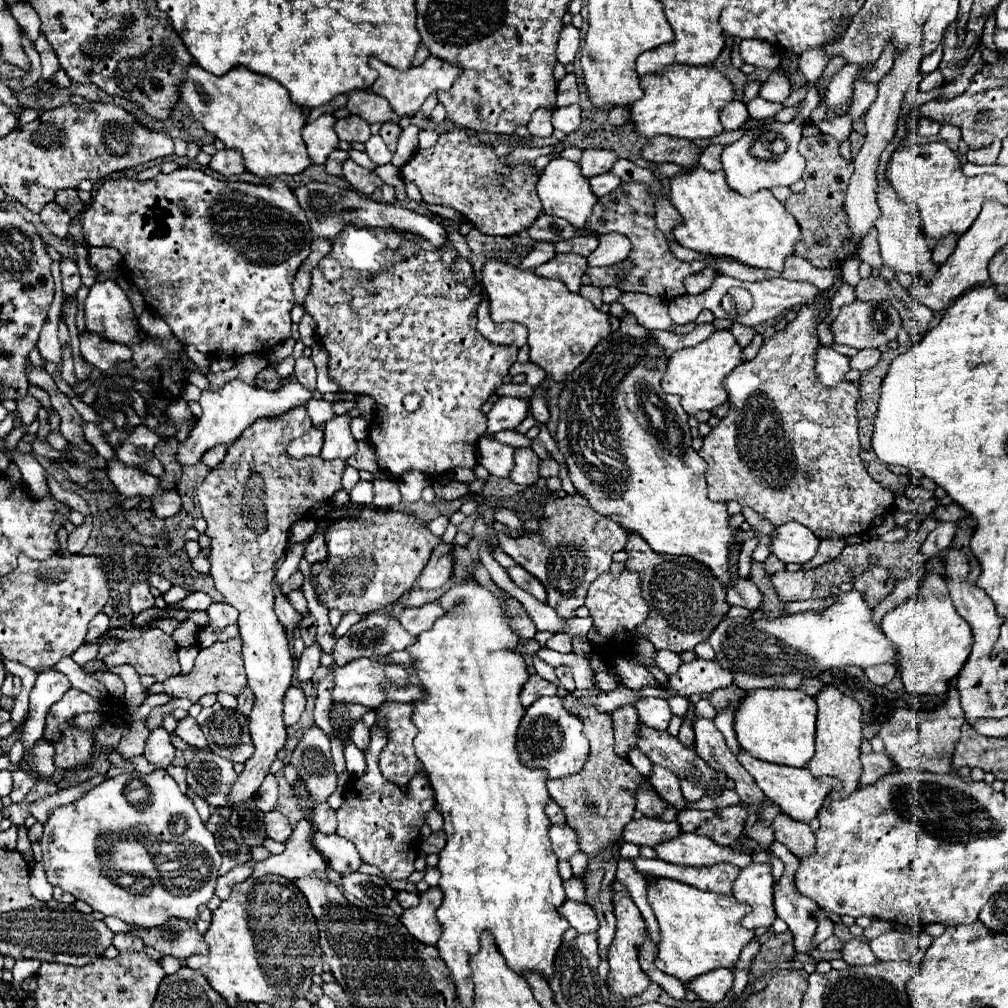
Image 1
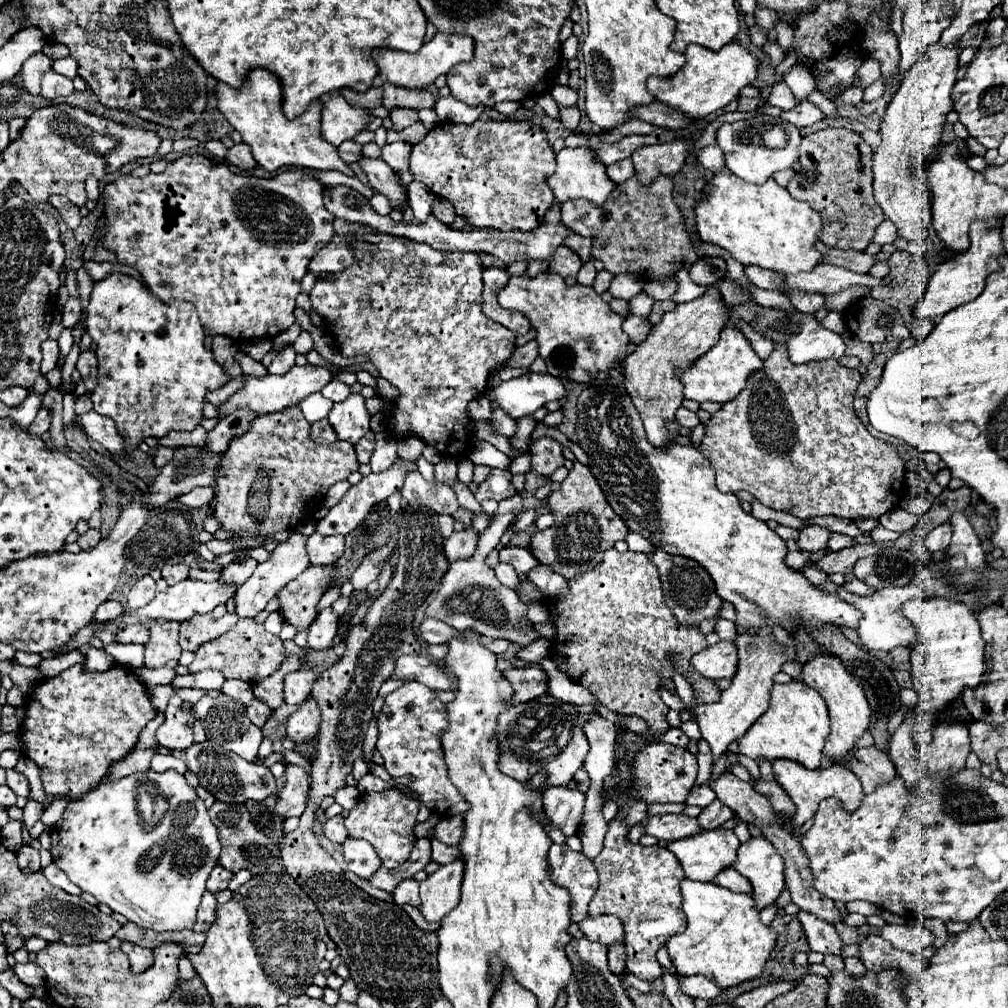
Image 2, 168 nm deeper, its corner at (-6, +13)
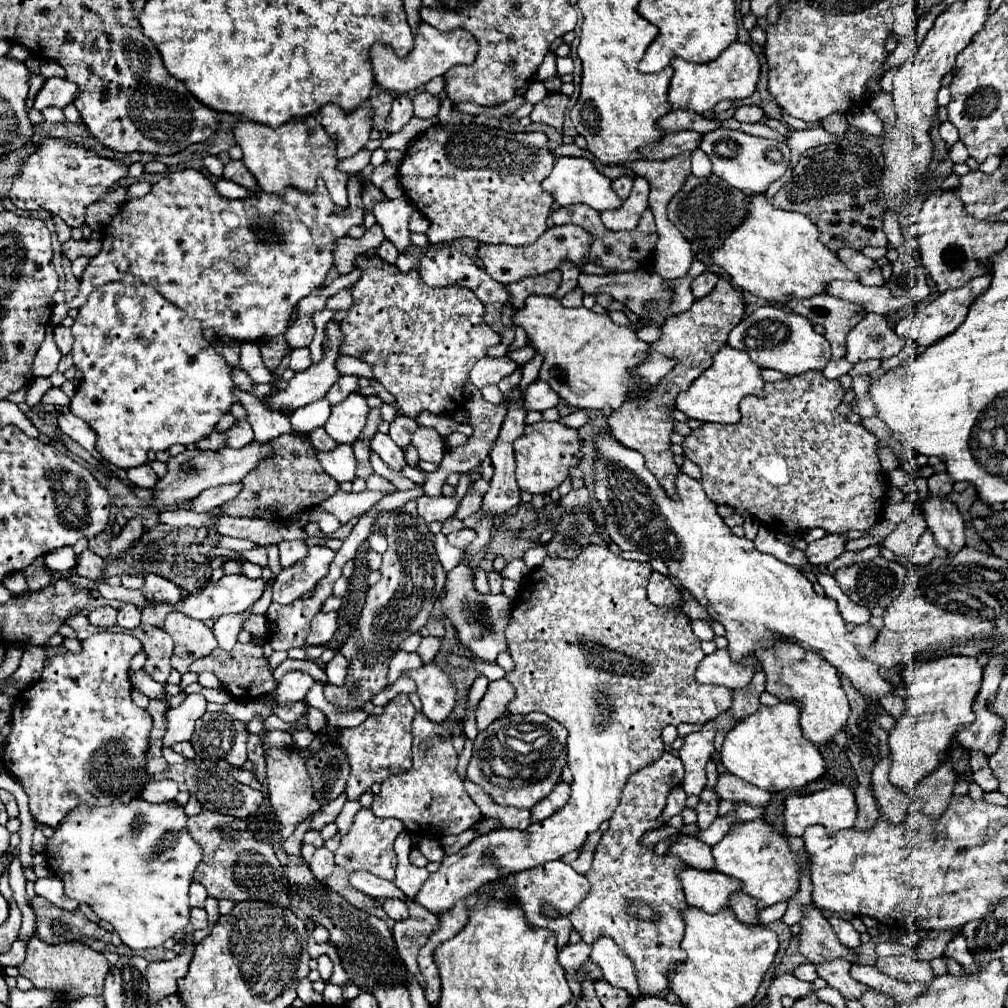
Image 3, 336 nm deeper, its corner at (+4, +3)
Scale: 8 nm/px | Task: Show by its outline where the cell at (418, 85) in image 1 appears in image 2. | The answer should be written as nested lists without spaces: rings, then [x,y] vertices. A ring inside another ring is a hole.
[[[438,31],[432,41],[424,43],[420,51],[416,53],[404,53],[396,49],[374,49],[372,59],[376,61],[380,73],[396,87],[406,87],[406,89],[422,89],[438,75],[448,73],[456,63],[460,61],[470,61],[474,57],[474,39],[468,35],[458,35],[458,33],[444,33]]]

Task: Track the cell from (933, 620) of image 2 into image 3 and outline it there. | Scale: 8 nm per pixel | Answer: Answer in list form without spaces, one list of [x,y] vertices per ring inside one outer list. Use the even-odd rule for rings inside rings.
[[[946,655],[938,659],[916,661],[904,671],[910,679],[906,691],[906,709],[898,719],[896,727],[890,731],[890,781],[900,785],[906,793],[912,793],[922,777],[934,771],[940,761],[940,753],[950,747],[952,735],[960,725],[970,725],[974,721],[972,701],[982,683],[982,665],[976,657],[966,655]]]

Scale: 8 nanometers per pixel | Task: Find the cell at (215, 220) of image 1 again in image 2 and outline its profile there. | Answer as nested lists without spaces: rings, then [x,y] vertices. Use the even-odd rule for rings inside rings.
[[[182,155],[178,161],[168,163],[164,173],[148,173],[146,177],[132,177],[132,175],[120,175],[114,183],[108,183],[104,187],[104,217],[106,217],[106,237],[104,237],[104,249],[116,253],[116,259],[120,265],[134,267],[148,289],[162,301],[190,301],[196,305],[200,321],[206,331],[214,335],[226,335],[230,339],[236,339],[236,343],[254,339],[254,337],[276,337],[282,331],[286,331],[296,319],[296,297],[302,291],[300,281],[308,273],[310,259],[334,237],[334,217],[324,207],[324,191],[326,187],[312,179],[306,173],[300,171],[284,171],[278,177],[272,179],[258,179],[258,177],[246,177],[232,173],[224,163],[212,163],[204,155]]]

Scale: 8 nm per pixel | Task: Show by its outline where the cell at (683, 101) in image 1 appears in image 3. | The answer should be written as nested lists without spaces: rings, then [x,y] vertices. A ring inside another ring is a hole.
[[[738,41],[732,43],[730,47],[726,47],[716,61],[700,65],[700,63],[688,63],[684,59],[672,59],[670,65],[674,69],[674,77],[672,77],[670,89],[668,89],[668,103],[670,103],[672,111],[686,109],[686,111],[694,111],[698,115],[710,113],[714,109],[714,105],[722,99],[734,101],[734,99],[750,97],[756,89],[758,75],[760,75],[758,57],[750,49],[750,45],[738,43]]]

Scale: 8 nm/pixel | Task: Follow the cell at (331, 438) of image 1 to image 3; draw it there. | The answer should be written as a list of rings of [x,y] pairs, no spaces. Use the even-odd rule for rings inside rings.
[[[350,393],[346,401],[332,407],[332,415],[324,423],[324,429],[334,441],[352,445],[366,425],[366,415],[368,405],[364,395]]]

